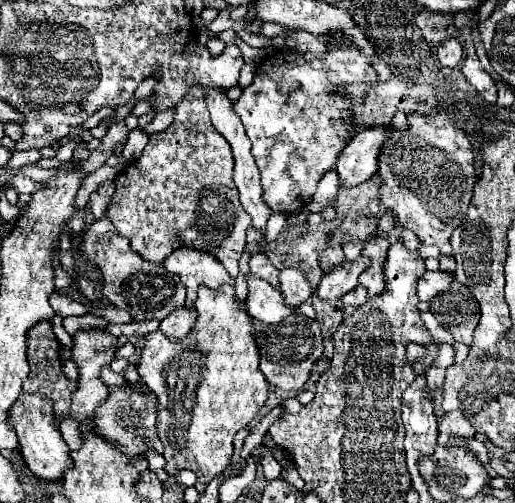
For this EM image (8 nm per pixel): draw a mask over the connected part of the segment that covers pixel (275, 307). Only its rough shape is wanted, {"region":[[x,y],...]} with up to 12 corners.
{"region":[[245,247],[240,273],[248,275],[248,313],[274,325],[298,309],[278,289],[248,271]]}

